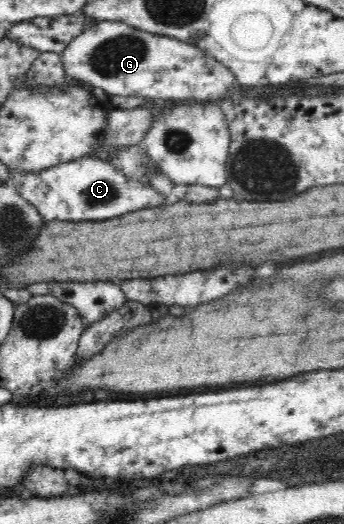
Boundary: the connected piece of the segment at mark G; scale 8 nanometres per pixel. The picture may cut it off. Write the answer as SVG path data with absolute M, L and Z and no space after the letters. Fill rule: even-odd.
M119 21L98 22L94 27L90 26L85 29L81 35L67 45L61 56L69 81L88 88L101 87L108 95L125 95L125 97L131 95L147 98L150 102L221 101L227 92L232 91L235 84L239 84L227 65L200 47L177 39L139 31Z

